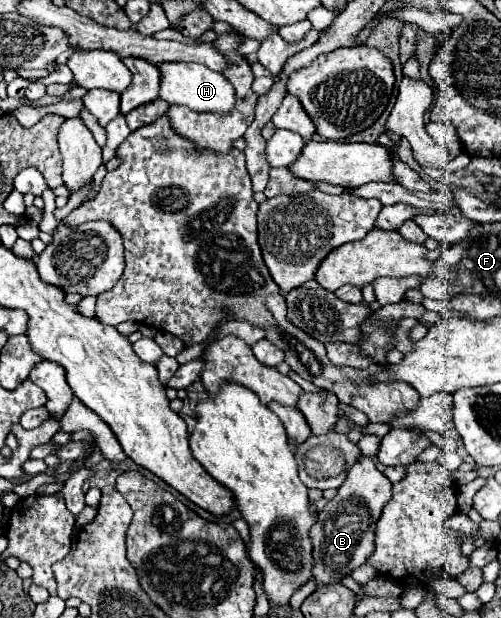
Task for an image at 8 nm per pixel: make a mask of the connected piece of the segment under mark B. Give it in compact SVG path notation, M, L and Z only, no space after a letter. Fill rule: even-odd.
M362 435L356 443L360 449L360 457L350 467L346 481L338 489L338 495L326 503L324 511L318 515L318 523L312 527L312 543L314 543L314 579L320 583L340 581L344 575L352 573L356 567L366 563L366 559L374 551L374 529L376 521L382 513L382 507L392 497L390 479L378 471L374 457L380 451L378 435Z

